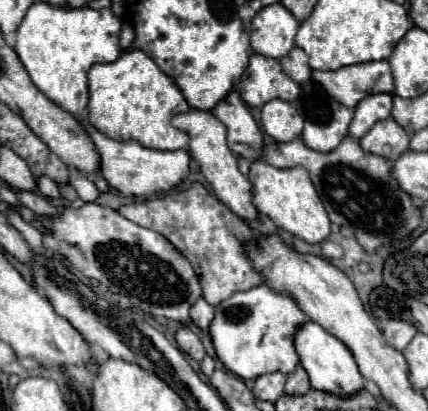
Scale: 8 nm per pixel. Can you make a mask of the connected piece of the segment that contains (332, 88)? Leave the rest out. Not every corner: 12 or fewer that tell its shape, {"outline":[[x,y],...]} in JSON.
{"outline":[[388,60],[312,76],[354,108],[364,96],[394,92]]}

